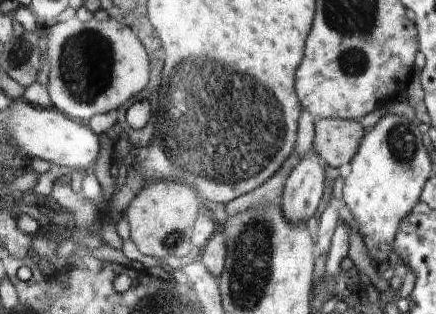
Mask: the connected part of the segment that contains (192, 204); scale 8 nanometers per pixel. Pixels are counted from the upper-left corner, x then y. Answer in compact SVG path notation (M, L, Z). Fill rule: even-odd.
M168 182L147 183L141 192L132 196L124 213L130 224L130 239L139 253L156 259L182 259L192 249L192 225L197 221L200 203L194 189Z

